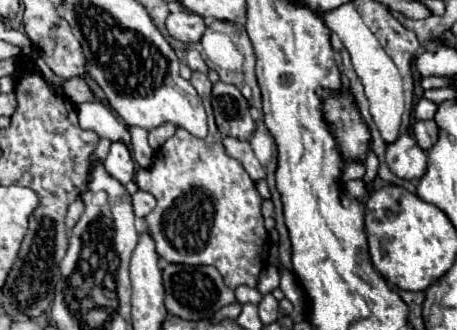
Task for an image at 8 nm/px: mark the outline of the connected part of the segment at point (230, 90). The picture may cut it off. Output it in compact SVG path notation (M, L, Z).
M217 82L213 84L213 110L215 122L221 136L235 136L241 140L249 140L255 128L253 118L249 114L247 100L239 92L237 86Z

